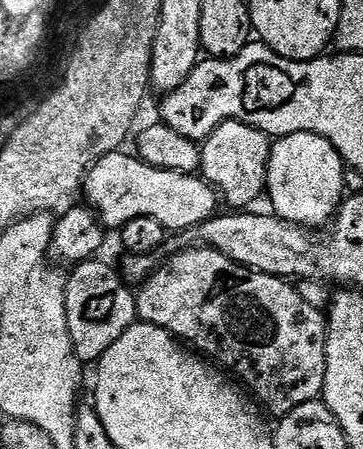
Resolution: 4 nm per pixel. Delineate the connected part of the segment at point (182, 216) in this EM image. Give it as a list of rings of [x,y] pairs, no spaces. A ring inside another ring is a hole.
[[[120,150],[100,157],[84,180],[85,202],[98,216],[103,228],[120,229],[128,221],[136,221],[136,217],[152,217],[160,221],[167,232],[174,233],[189,227],[197,229],[204,221],[214,218],[220,207],[220,196],[205,179],[197,174],[156,169],[137,154],[126,154],[125,150]]]

